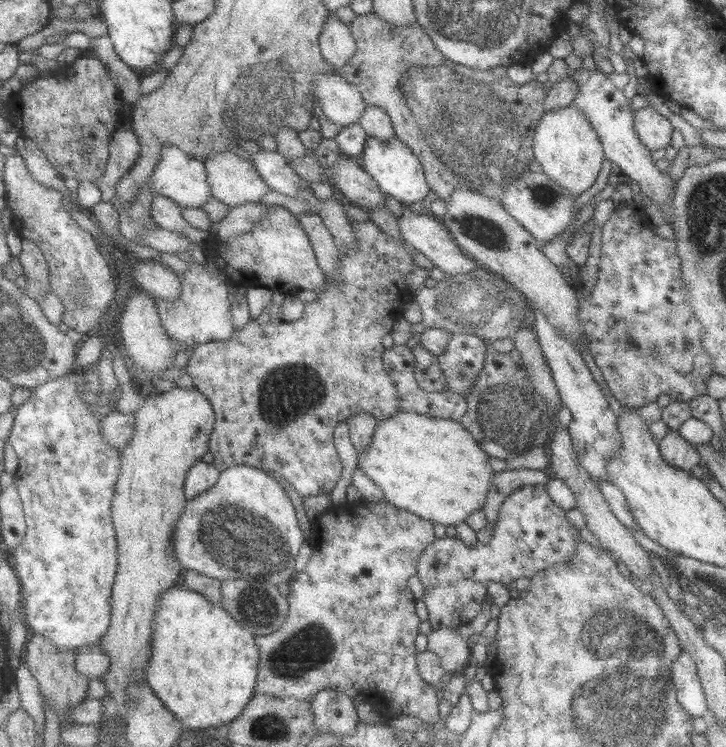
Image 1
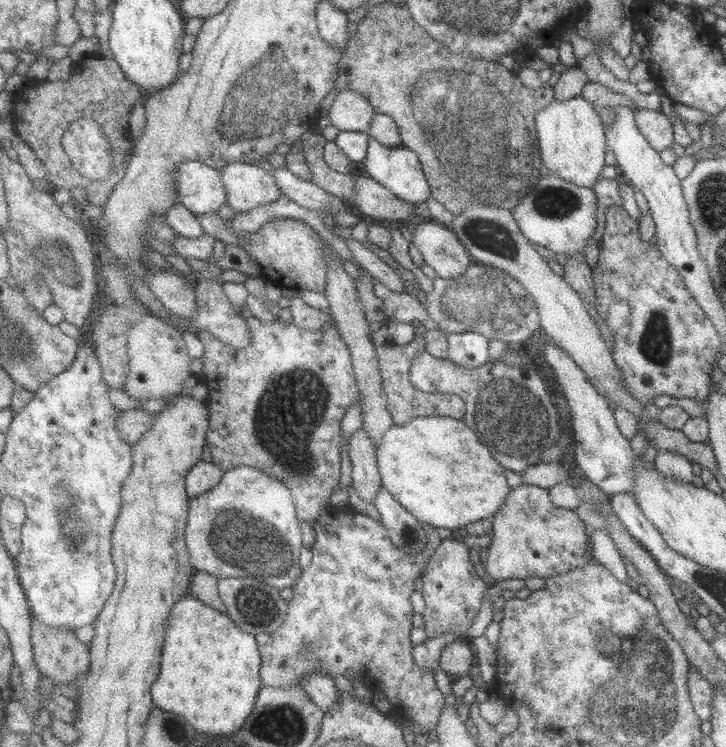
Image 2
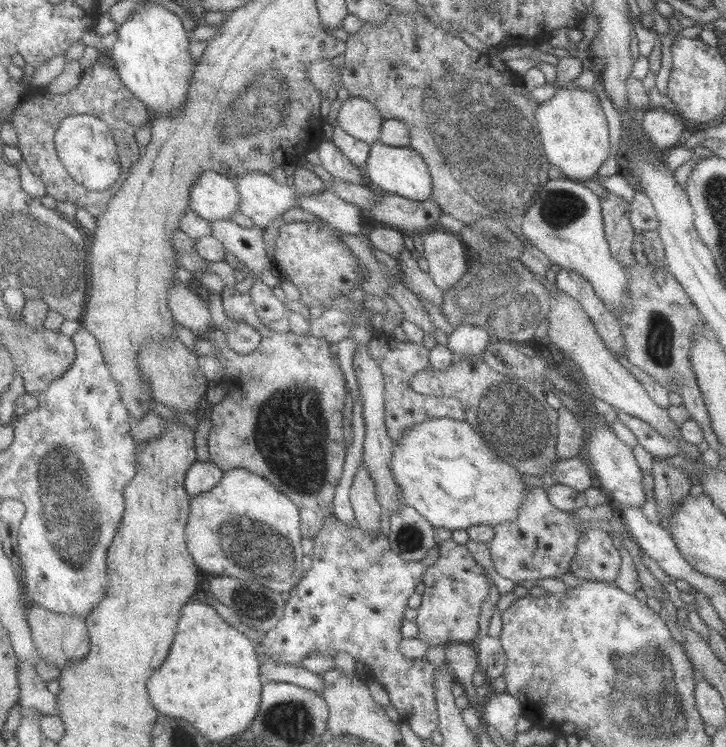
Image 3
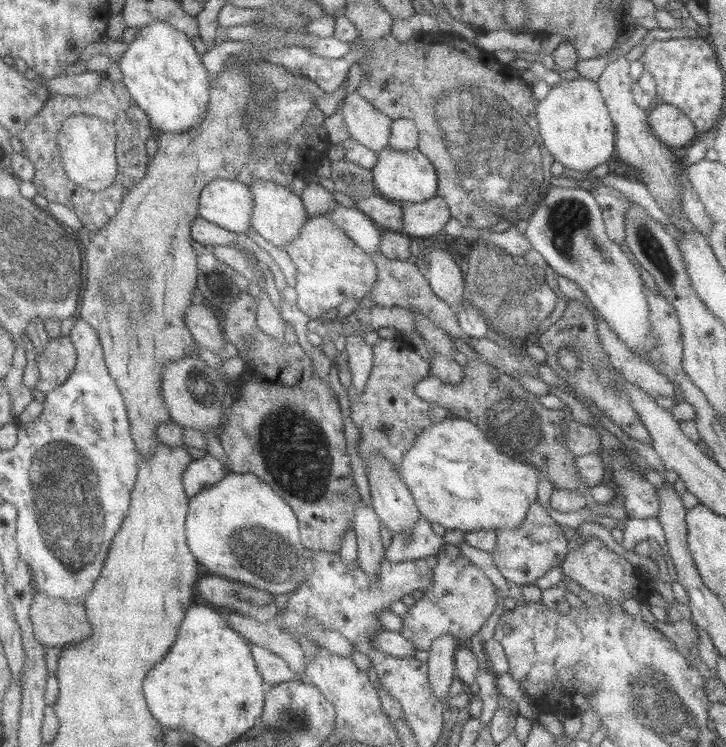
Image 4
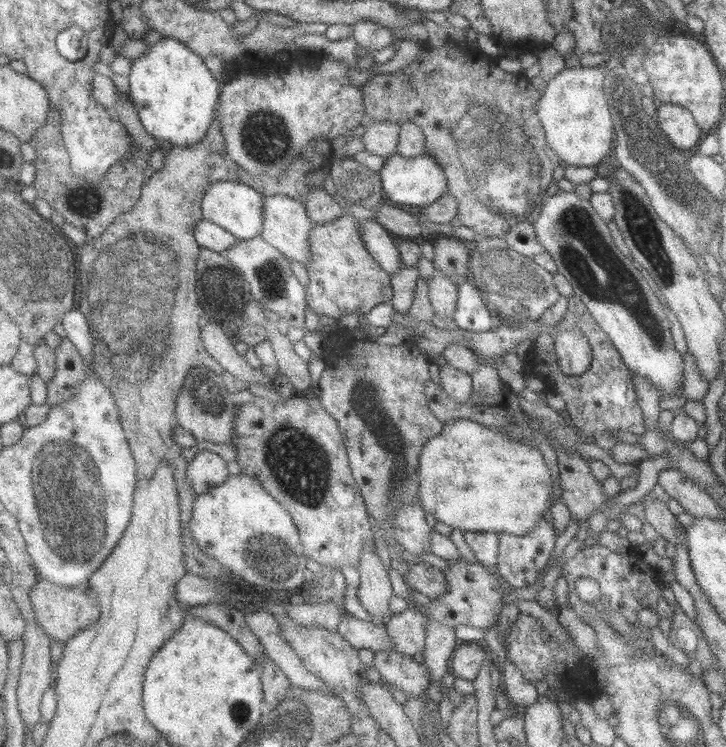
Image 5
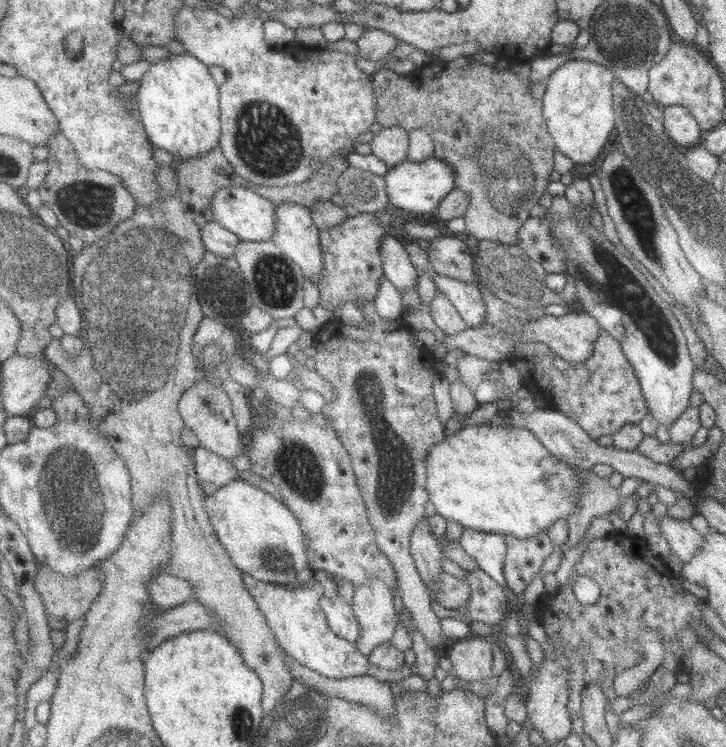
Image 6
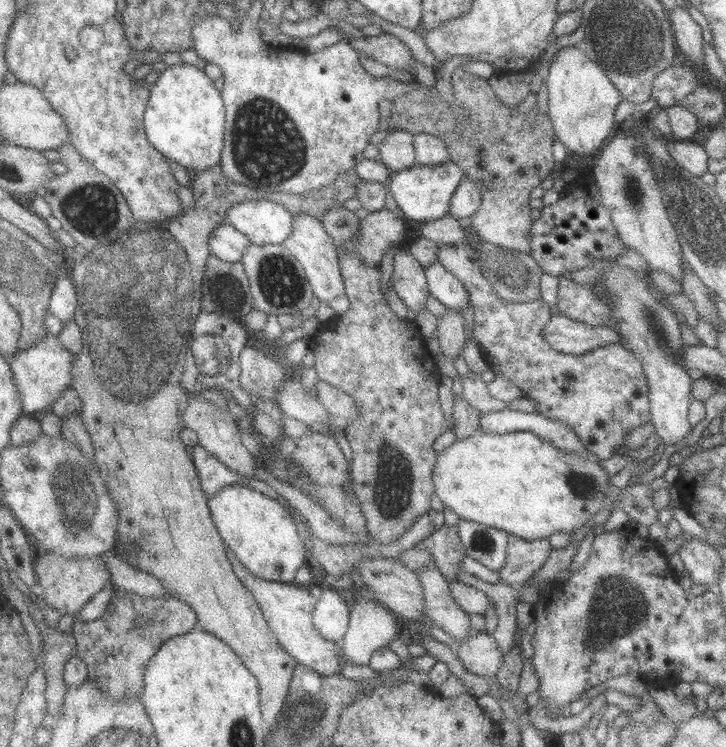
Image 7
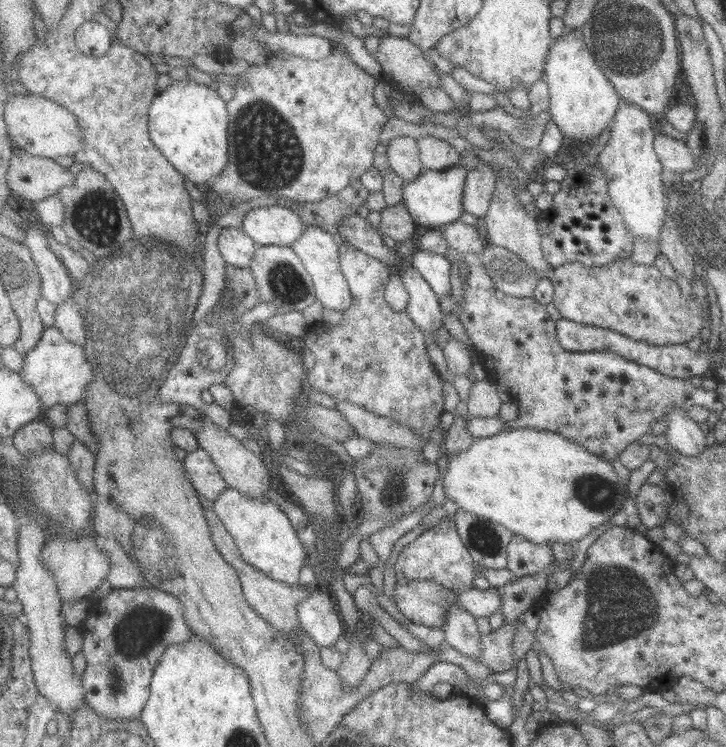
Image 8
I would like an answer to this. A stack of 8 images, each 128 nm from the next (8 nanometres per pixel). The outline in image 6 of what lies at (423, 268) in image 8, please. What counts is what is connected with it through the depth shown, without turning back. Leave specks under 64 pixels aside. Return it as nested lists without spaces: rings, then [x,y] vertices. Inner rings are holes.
[[[432,272],[436,291],[442,292],[457,309],[466,327],[483,327],[487,307],[477,284],[464,283],[459,279]]]

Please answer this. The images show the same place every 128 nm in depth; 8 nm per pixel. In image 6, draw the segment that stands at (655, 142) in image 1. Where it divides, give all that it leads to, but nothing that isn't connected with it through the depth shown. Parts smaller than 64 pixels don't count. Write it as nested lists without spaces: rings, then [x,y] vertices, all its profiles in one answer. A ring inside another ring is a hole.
[[[672,105],[661,109],[666,132],[677,145],[692,147],[698,144],[702,129],[689,108]]]

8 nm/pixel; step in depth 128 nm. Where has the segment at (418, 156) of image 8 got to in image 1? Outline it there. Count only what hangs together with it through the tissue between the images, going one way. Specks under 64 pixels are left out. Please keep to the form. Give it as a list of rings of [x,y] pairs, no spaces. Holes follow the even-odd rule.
[[[339,73],[320,74],[316,79],[316,88],[320,106],[335,123],[355,125],[358,121],[362,122],[368,112],[369,104],[363,90]]]

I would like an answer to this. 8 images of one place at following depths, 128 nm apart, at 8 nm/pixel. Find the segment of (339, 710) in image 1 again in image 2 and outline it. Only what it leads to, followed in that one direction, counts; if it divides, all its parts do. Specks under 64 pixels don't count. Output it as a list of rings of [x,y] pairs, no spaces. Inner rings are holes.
[[[326,672],[306,674],[306,678],[302,680],[302,688],[313,696],[316,704],[320,704],[324,712],[328,713],[340,704],[340,688],[334,677]]]

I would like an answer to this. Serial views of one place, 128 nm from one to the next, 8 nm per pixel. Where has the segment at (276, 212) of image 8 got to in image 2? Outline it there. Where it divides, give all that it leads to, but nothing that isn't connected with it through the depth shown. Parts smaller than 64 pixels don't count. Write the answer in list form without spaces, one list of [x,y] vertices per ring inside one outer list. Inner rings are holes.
[[[197,160],[179,166],[180,199],[190,210],[197,215],[218,213],[228,204],[228,186],[220,169]]]

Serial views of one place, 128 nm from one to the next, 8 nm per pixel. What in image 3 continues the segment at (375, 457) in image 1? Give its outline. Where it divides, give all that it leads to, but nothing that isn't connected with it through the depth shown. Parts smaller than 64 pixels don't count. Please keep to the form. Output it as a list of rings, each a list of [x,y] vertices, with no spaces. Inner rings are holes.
[[[436,418],[423,422],[398,441],[394,451],[394,476],[404,488],[406,502],[417,508],[436,528],[466,530],[472,525],[492,526],[516,520],[528,486],[522,474],[489,446],[487,441],[467,420]]]

